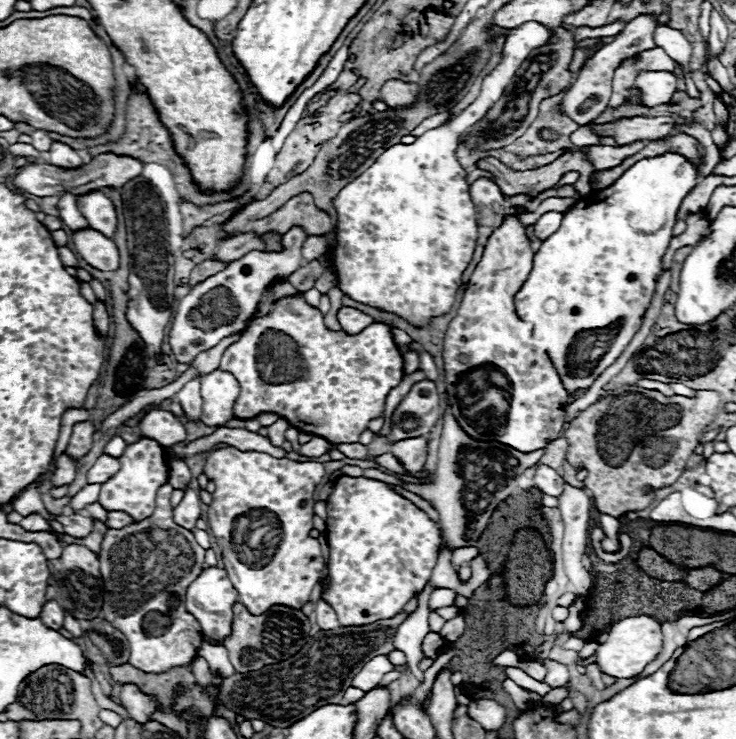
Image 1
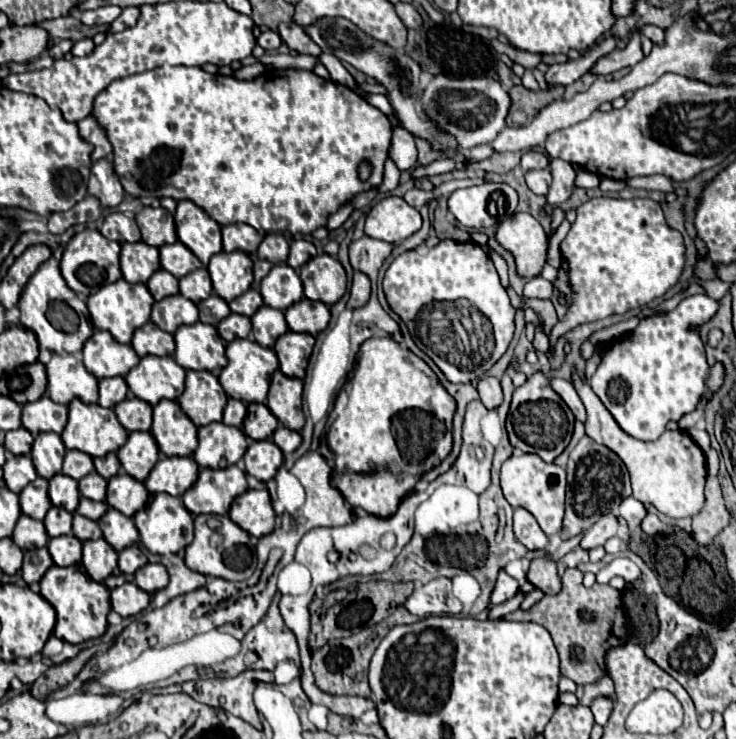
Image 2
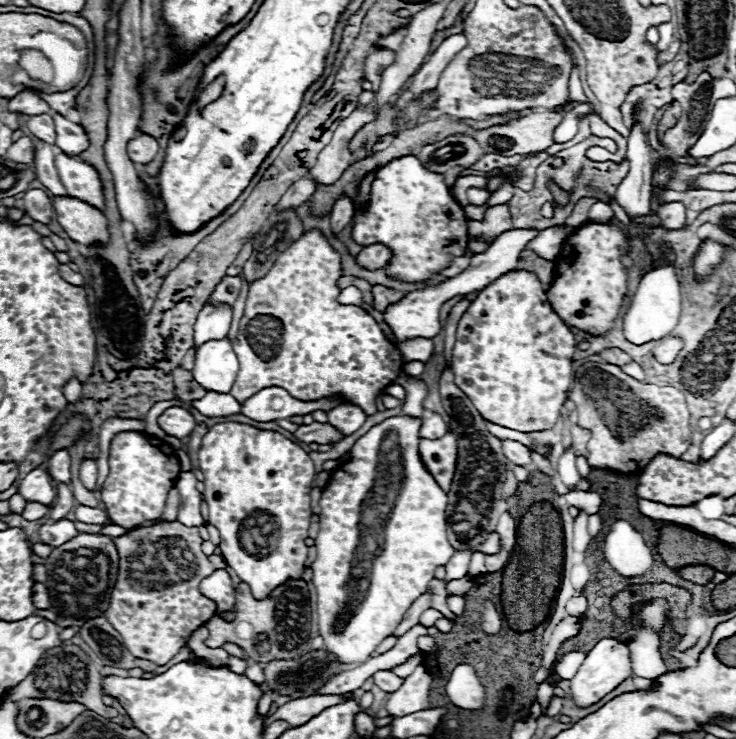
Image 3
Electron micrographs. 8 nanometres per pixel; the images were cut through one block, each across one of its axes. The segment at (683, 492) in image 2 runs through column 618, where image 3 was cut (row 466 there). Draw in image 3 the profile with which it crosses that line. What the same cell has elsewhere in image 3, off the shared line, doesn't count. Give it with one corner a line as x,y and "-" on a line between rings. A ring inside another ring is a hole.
448,430
442,438
436,440
420,438
420,454
422,460
426,460
426,468
430,468
434,480
438,480
440,488
450,492
452,478
456,474
458,436
452,430

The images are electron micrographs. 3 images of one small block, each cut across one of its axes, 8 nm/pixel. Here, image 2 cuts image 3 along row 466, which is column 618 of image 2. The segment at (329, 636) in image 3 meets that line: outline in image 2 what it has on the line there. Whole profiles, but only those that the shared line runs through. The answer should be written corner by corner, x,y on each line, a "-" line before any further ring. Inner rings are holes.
706,294
686,296
672,312
640,320
640,324
630,334
620,336
602,348
602,360
596,368
596,374
590,380
590,386
626,434
638,440
656,440
660,438
662,432
648,430
666,430
666,424
670,420
678,422
678,418
682,418
688,412
694,412
700,406
700,400
706,392
708,362
698,328
708,324
716,316
716,312
718,302
712,300
710,296

